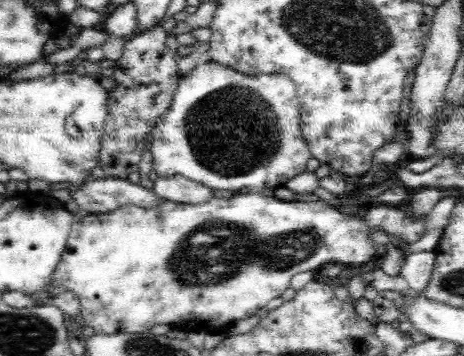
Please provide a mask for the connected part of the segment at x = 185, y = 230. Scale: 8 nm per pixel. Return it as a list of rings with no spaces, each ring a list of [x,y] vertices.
[[[245,193],[245,195],[235,195],[231,199],[223,199],[213,197],[207,203],[199,203],[191,205],[187,203],[175,203],[166,200],[159,207],[151,207],[151,209],[141,209],[135,205],[125,205],[115,209],[115,211],[107,213],[92,213],[87,214],[79,219],[73,219],[71,223],[71,231],[67,237],[66,245],[63,248],[60,260],[54,267],[53,273],[48,285],[48,297],[52,301],[61,293],[73,292],[80,301],[81,313],[85,325],[89,325],[94,329],[97,335],[117,335],[117,333],[145,333],[155,327],[155,325],[168,325],[170,327],[178,327],[184,330],[205,331],[205,332],[226,332],[230,325],[249,319],[253,315],[257,315],[259,309],[266,307],[271,299],[277,299],[289,289],[291,278],[302,271],[312,270],[316,272],[320,268],[325,268],[331,263],[343,265],[357,265],[369,259],[378,256],[375,250],[375,244],[369,240],[369,233],[373,228],[380,228],[385,232],[391,240],[396,244],[399,242],[399,247],[416,241],[421,238],[425,228],[424,221],[410,221],[409,214],[403,210],[395,210],[385,208],[385,206],[369,205],[369,211],[365,212],[363,217],[347,217],[339,213],[334,207],[327,205],[323,200],[317,199],[311,202],[306,201],[283,201],[277,197],[263,197],[259,193]]]

